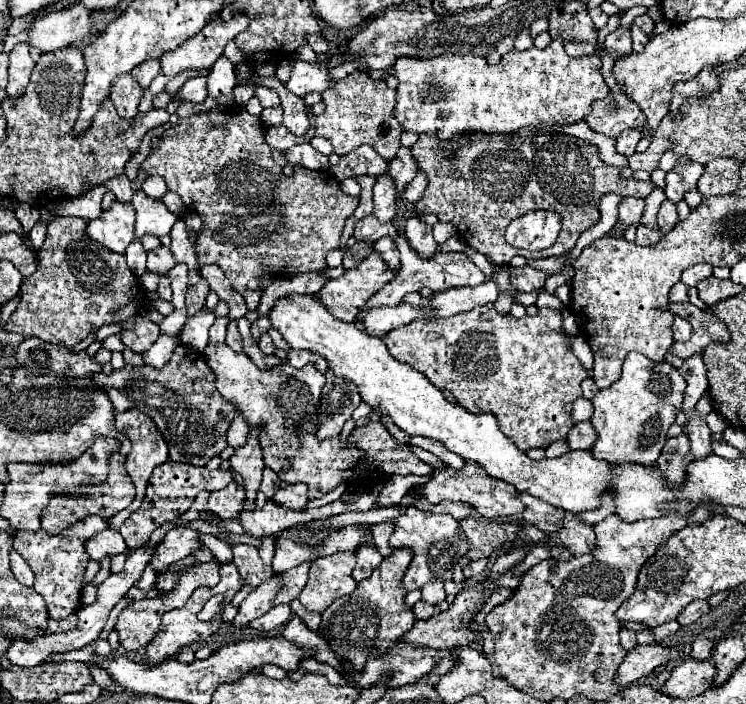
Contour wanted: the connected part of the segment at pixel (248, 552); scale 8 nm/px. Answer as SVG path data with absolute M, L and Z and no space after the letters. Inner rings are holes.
M228 542L234 552L234 562L244 580L254 588L266 578L266 568L258 556L258 550L248 544Z

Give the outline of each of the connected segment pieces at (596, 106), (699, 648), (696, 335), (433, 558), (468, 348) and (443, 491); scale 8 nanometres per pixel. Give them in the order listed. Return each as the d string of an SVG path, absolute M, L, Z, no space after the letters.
M612 90L604 100L592 104L592 112L584 118L594 132L600 132L608 138L618 138L626 128L640 128L646 124L642 108L634 102L628 102L624 94Z
M696 638L694 644L692 644L692 656L696 660L708 660L710 654L712 654L712 648L714 648L714 640L708 640L708 638Z
M690 302L686 304L670 304L670 310L674 315L692 322L692 336L688 342L674 342L670 352L680 358L688 358L700 350L704 350L710 342L728 342L730 334L724 326L722 320L718 320L710 310L700 310L692 306Z
M409 506L404 514L396 520L394 532L388 540L392 548L410 548L414 552L414 558L402 578L402 588L406 592L412 592L416 588L422 588L428 582L434 580L450 580L454 564L466 554L468 544L458 534L458 522L448 514L432 514L422 512L415 506Z
M478 306L445 319L413 321L387 333L384 343L396 360L420 370L440 390L448 388L466 410L494 414L500 430L524 452L534 446L548 448L552 442L566 438L574 426L570 416L572 402L582 396L580 382L588 372L564 338L562 314L558 310L542 308L536 316L514 320L512 316L502 316L496 310Z
M466 462L460 470L454 470L450 466L444 466L440 470L434 470L434 474L430 476L430 480L424 486L418 486L418 490L432 504L438 504L442 500L466 502L466 504L474 506L484 518L512 516L512 514L520 514L524 510L524 504L514 498L516 496L516 488L512 484L504 482L504 480L498 480L498 478L488 476L482 470L482 466L478 466L478 462Z

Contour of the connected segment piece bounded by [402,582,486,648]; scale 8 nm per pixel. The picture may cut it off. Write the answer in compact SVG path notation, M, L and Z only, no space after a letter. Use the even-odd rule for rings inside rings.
M474 584L464 588L456 598L454 604L450 604L450 608L446 612L436 614L430 620L416 620L412 630L402 636L402 642L406 644L414 644L414 646L428 646L428 648L450 648L450 646L468 646L472 640L476 640L476 636L472 632L468 632L468 620L472 618L472 612L484 604L484 584Z

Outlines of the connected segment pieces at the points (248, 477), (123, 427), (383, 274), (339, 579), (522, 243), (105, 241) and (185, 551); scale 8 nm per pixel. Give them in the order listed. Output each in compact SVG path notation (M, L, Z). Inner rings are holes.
M260 426L252 428L246 436L246 444L236 448L236 452L230 458L230 468L244 478L244 488L246 488L244 510L254 508L256 492L258 492L260 480L262 480L262 470L264 470L264 460L262 460L262 448L258 444L258 434L260 434Z
M136 408L116 414L116 428L132 442L132 450L126 456L126 470L136 484L136 496L142 498L152 470L168 460L168 444L154 422Z
M374 252L368 258L364 258L356 268L346 270L340 278L328 280L320 290L322 304L342 322L354 322L358 310L364 306L364 302L370 298L370 294L376 294L386 282L394 278L394 272L384 264L384 260Z
M326 556L310 564L308 582L300 592L298 600L306 612L324 612L334 598L350 594L356 588L352 578L354 556Z
M536 210L508 224L506 242L517 248L540 251L555 243L560 230L559 214L547 210Z
M114 202L108 210L102 210L98 218L88 222L86 234L108 250L124 254L128 242L134 240L134 220L132 204Z
M172 528L168 530L168 534L164 536L164 540L156 546L152 560L148 562L148 566L152 566L156 572L162 572L166 566L186 558L190 552L194 552L200 546L200 538L196 530L188 530L188 528Z

